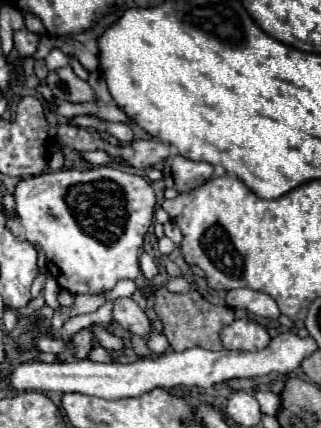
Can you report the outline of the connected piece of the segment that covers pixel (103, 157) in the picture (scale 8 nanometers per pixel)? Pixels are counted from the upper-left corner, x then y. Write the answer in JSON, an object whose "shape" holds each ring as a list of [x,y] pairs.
{"shape":[[[85,151],[85,153],[81,153],[81,157],[83,157],[87,163],[91,163],[91,165],[107,165],[107,163],[111,163],[111,161],[119,163],[119,159],[111,159],[105,151]]]}

